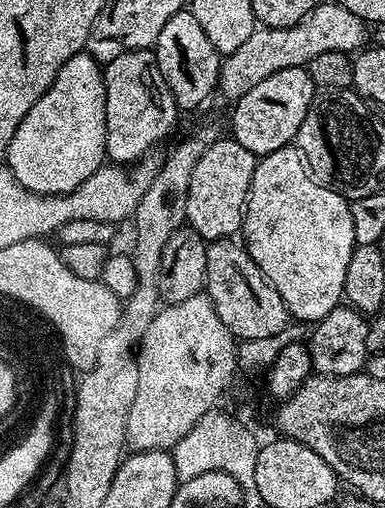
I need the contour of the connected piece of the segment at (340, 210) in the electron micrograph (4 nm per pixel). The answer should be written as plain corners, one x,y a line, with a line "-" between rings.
296,147
280,148
258,159
245,207
243,247
279,290
294,321
322,320
342,303
347,262
357,244
349,206
341,193
314,178

